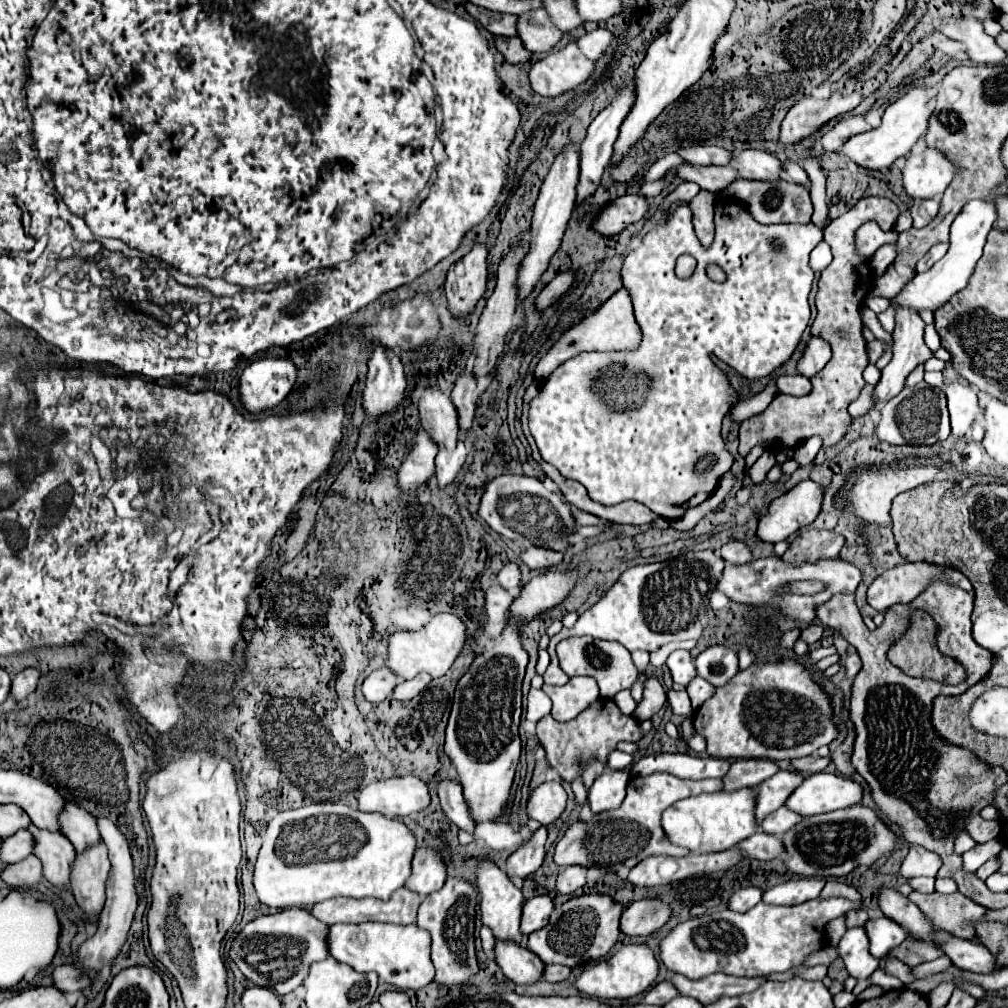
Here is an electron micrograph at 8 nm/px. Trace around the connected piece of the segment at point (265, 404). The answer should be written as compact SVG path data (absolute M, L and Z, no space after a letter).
M259 359L239 379L239 401L243 409L257 415L279 405L295 385L295 367L289 359Z

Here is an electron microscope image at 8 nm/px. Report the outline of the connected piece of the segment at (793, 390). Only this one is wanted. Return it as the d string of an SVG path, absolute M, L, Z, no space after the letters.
M783 375L777 379L777 391L787 395L803 395L811 391L811 381L799 375Z

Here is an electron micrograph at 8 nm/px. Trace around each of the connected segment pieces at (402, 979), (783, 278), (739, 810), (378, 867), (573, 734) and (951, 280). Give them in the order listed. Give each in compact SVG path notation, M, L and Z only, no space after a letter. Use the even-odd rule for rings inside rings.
M357 923L357 925L331 925L329 927L329 951L331 955L357 969L359 973L375 971L381 981L405 989L417 991L429 985L435 977L431 963L431 935L417 925L391 925L391 923Z
M727 199L727 205L717 203L715 207L717 229L715 241L709 247L695 243L691 221L693 215L687 205L673 209L667 221L649 231L641 245L623 261L623 285L631 289L635 319L643 329L639 349L633 353L579 353L551 373L529 409L529 429L541 457L557 467L563 477L585 485L589 497L597 503L615 505L633 499L665 519L679 519L687 509L703 503L705 493L715 491L711 477L725 475L733 463L719 433L721 419L739 395L710 355L719 357L747 379L771 375L781 361L791 357L811 315L807 303L813 283L809 253L823 241L823 231L813 223L761 225L731 199ZM773 239L781 239L783 247L775 249ZM681 253L689 253L697 259L697 269L691 279L675 279L675 259ZM709 263L721 265L727 273L725 283L715 283L707 277L705 267ZM705 455L715 457L715 465L699 473L695 465Z
M737 789L737 791L719 791L697 795L689 799L681 799L663 813L663 829L669 841L675 845L687 847L693 853L715 853L735 847L739 841L757 833L755 805L757 805L757 789Z
M311 803L283 811L269 821L253 883L259 901L273 909L311 909L311 905L339 895L387 901L409 879L413 853L415 835L399 819L363 813L343 803Z
M599 697L599 701L589 705L583 713L567 723L559 723L551 715L539 719L537 737L547 753L549 767L553 767L563 781L573 783L573 779L581 779L585 789L589 789L601 775L601 763L605 765L609 753L617 749L617 743L639 741L643 737L643 731L639 721L633 715L623 715L613 699Z
M973 199L969 201L961 213L957 215L957 219L951 225L951 243L949 243L949 251L947 257L943 257L943 261L939 261L935 267L931 267L925 273L917 273L905 287L903 291L897 295L897 303L915 303L915 311L923 311L923 309L939 309L941 305L945 305L955 293L963 291L975 271L977 261L983 255L983 247L987 241L989 231L993 229L993 223L997 219L997 207L995 201L987 201L987 199Z

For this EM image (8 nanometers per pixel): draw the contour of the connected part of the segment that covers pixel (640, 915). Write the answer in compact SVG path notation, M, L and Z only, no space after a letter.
M641 899L625 907L621 931L625 935L651 935L671 917L671 905L661 899Z

